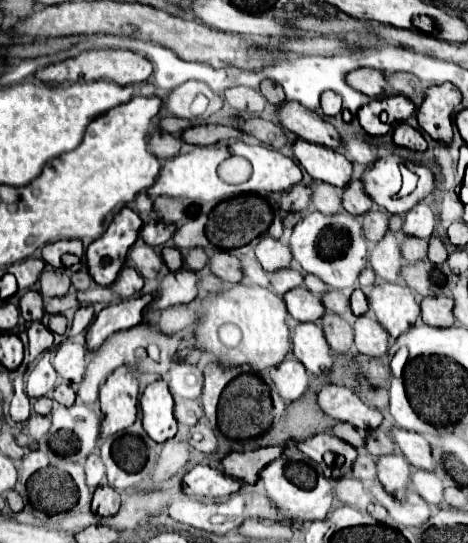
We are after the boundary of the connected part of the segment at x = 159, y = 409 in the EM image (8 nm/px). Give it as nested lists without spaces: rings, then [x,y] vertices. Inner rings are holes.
[[[164,381],[150,383],[140,397],[144,431],[156,443],[164,443],[176,435],[176,419],[172,415],[172,405],[174,401]]]

